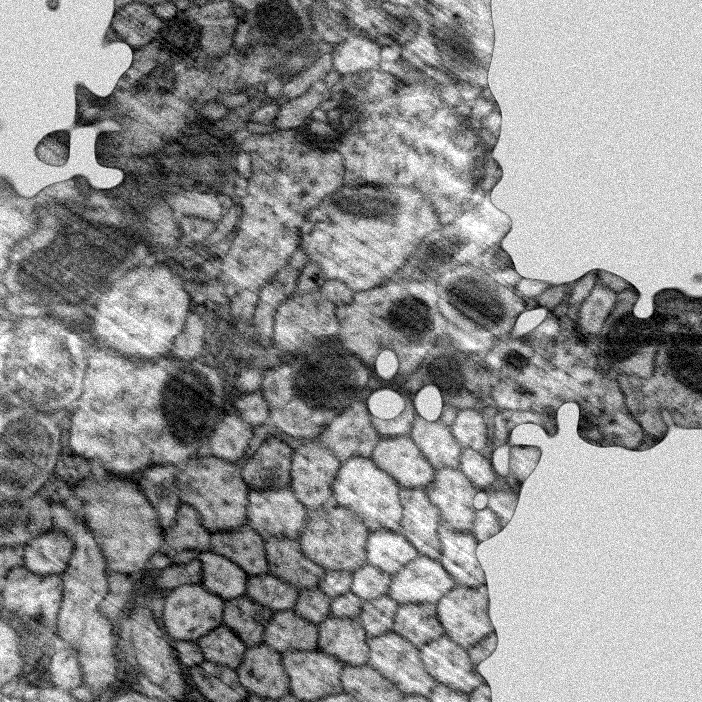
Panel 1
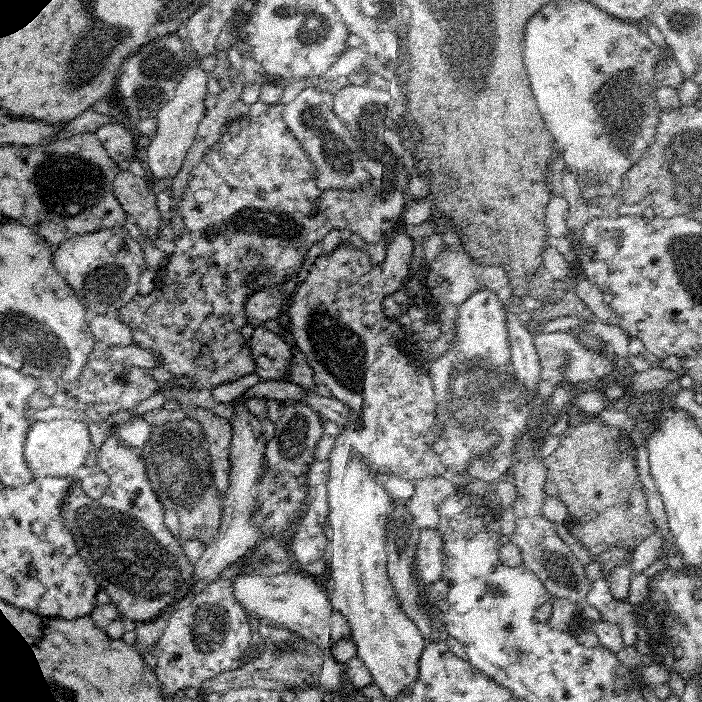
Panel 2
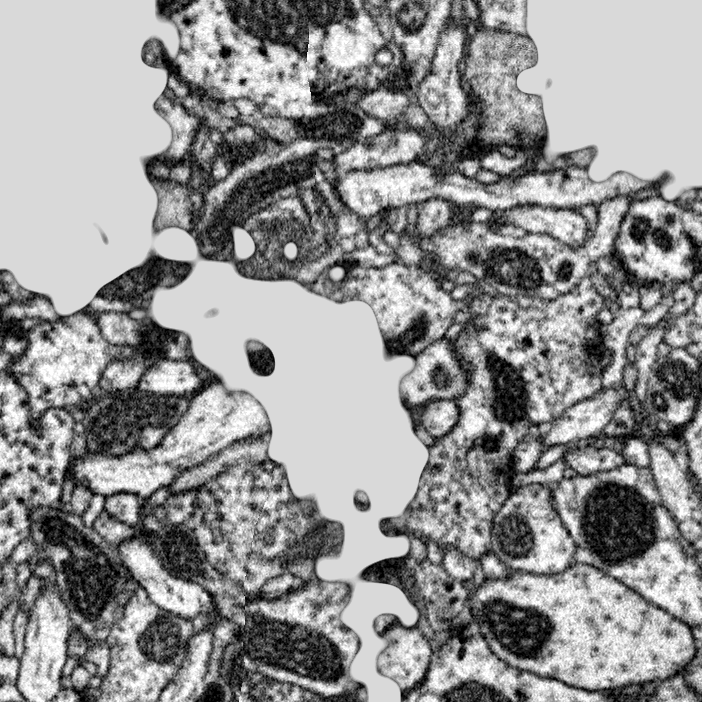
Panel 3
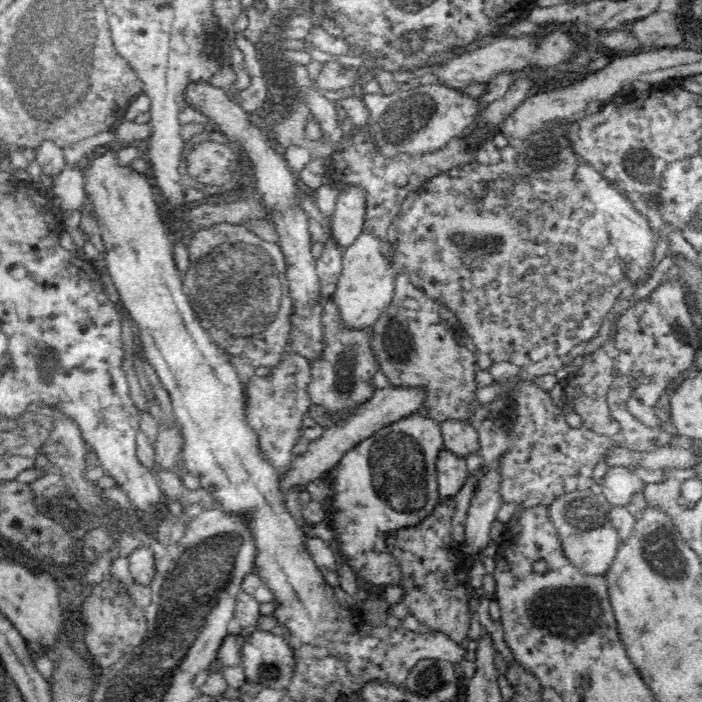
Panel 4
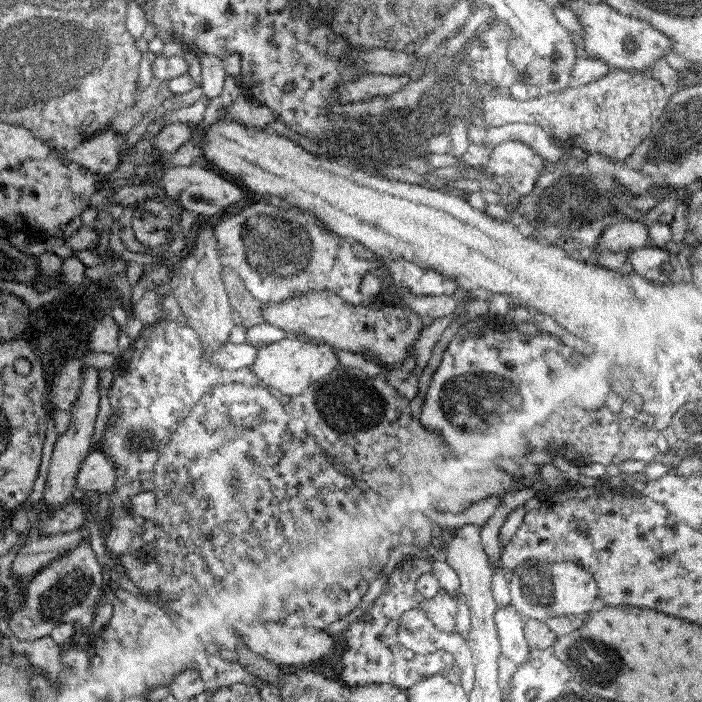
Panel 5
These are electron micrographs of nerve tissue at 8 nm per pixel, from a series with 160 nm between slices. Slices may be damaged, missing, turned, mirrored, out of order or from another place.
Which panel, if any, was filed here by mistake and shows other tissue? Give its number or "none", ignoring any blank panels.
1

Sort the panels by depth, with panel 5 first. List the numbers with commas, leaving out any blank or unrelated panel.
5, 4, 3, 2

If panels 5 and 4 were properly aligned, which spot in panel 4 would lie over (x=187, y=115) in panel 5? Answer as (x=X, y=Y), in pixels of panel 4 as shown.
(x=104, y=203)

